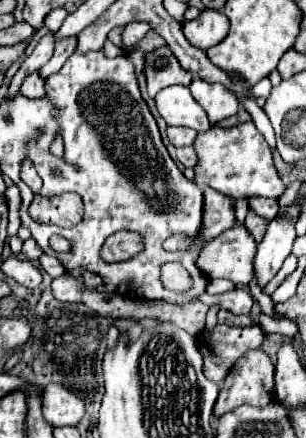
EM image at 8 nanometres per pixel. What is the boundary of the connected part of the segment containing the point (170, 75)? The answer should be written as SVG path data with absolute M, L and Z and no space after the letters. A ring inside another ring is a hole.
M168 46L158 48L146 56L146 78L148 78L148 94L154 98L162 88L172 84L188 86L192 82L192 74L184 70L176 56L170 52Z

